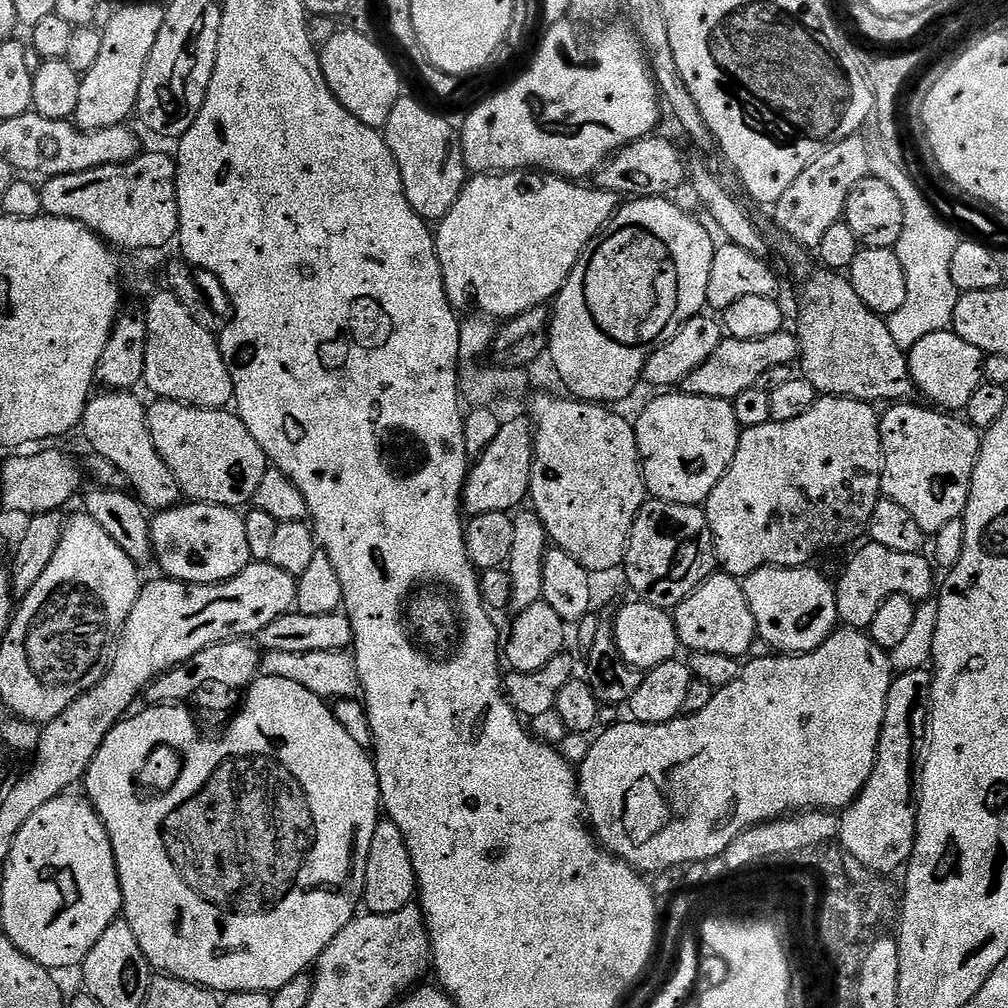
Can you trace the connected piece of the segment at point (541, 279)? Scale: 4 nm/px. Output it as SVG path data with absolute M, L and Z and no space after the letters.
M517 170L515 172L497 172L495 174L476 174L465 183L464 189L460 192L460 197L454 202L454 206L445 214L443 220L439 221L435 229L436 253L438 262L442 266L442 278L444 279L444 289L448 295L448 301L452 303L453 309L472 308L477 313L488 318L511 318L521 316L526 310L547 305L553 298L559 296L564 283L567 282L572 268L578 262L578 258L584 253L585 248L600 235L608 226L608 221L616 215L618 211L617 193L609 192L603 187L583 188L583 183L573 182L571 179L562 176L553 176L550 172L539 170Z

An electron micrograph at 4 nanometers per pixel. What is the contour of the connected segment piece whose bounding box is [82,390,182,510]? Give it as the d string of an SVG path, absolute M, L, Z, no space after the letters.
M104 390L89 399L82 421L82 433L95 455L106 458L116 467L117 472L124 475L125 481L132 484L131 491L137 500L148 510L175 508L181 503L180 483L174 478L170 466L162 462L158 450L154 446L154 438L150 438L148 414L145 401L132 396L128 390Z

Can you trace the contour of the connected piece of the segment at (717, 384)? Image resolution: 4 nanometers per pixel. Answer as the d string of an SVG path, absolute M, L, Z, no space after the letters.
M781 330L770 334L766 338L750 338L749 340L733 340L731 338L721 339L718 350L706 358L682 381L683 391L695 396L706 398L718 398L729 402L735 400L736 396L747 388L757 387L760 380L771 368L780 368L797 359L800 355L797 337L788 330Z

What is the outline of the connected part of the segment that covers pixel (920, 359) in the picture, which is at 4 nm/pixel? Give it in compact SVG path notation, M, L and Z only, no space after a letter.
M945 330L926 334L926 338L907 349L906 355L915 391L924 395L925 401L942 410L967 409L971 395L978 390L984 378L985 353L980 352L978 346L970 346L970 342L958 338L956 332Z

